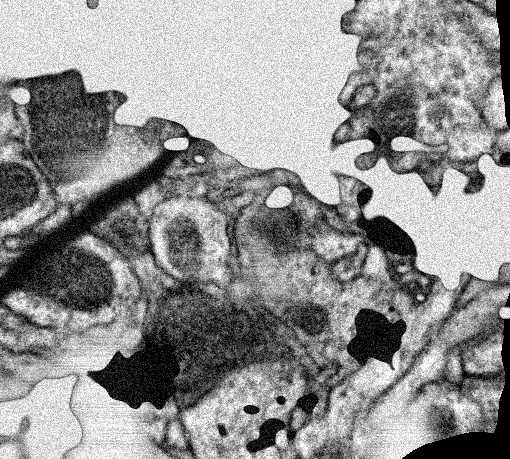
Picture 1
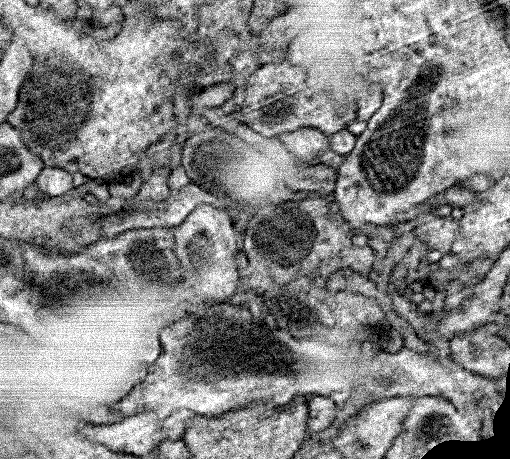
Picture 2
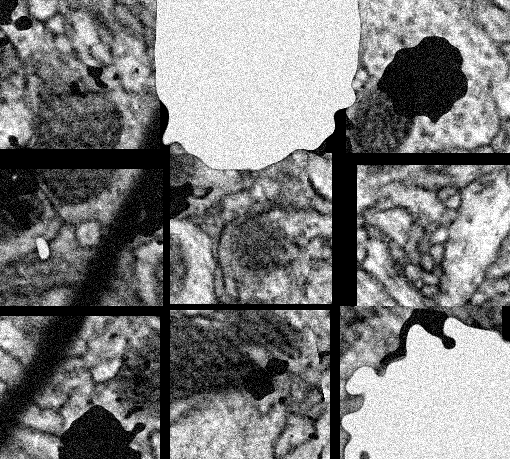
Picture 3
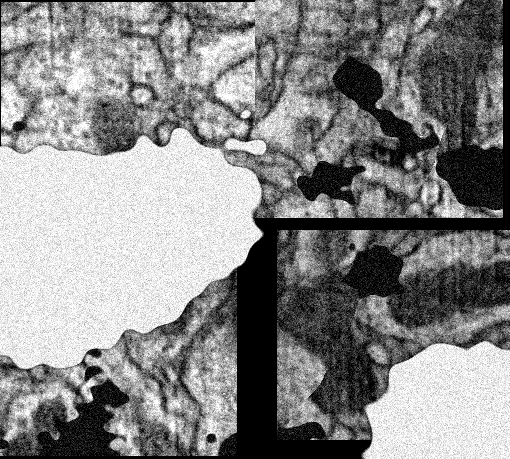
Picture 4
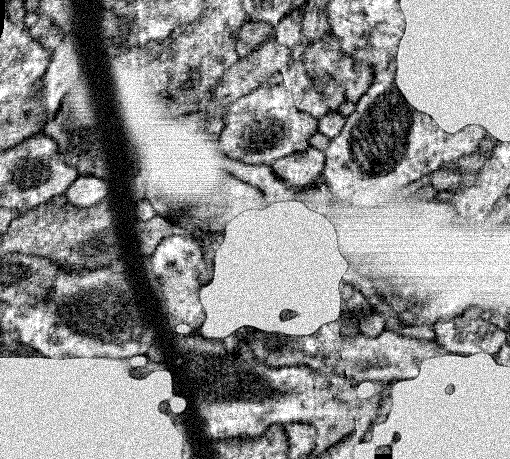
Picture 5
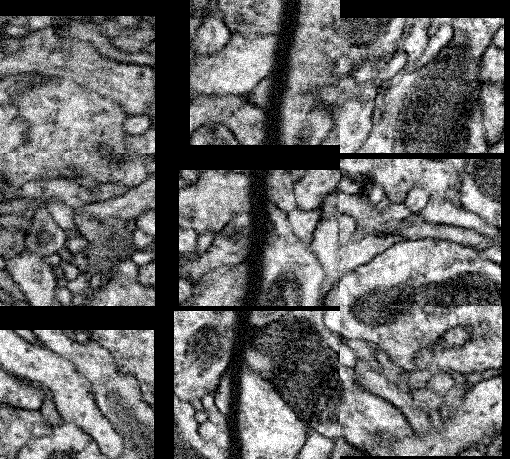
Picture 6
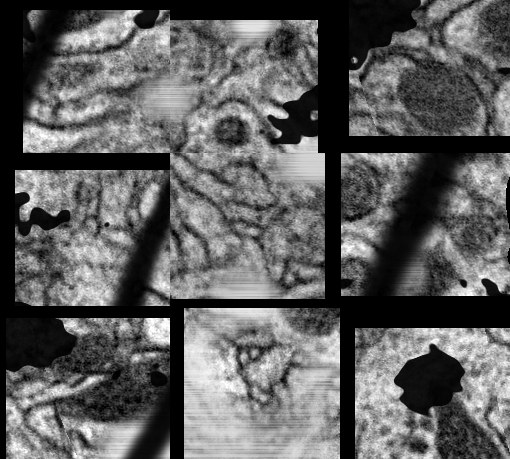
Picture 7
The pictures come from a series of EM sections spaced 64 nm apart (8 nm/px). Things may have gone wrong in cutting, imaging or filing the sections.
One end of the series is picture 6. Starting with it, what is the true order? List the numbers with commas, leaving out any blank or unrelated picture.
6, 4, 1, 3, 7, 2, 5

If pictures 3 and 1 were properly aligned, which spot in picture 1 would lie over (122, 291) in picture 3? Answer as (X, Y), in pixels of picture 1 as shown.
(139, 246)

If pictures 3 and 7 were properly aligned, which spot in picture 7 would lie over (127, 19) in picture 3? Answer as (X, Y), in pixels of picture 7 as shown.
(112, 190)

